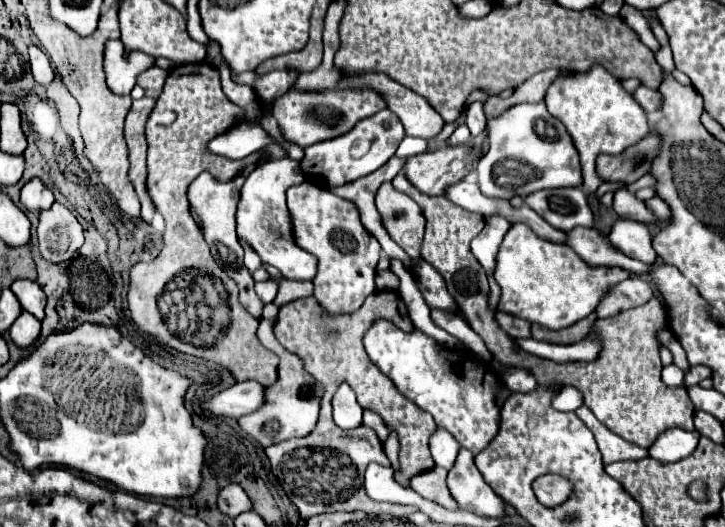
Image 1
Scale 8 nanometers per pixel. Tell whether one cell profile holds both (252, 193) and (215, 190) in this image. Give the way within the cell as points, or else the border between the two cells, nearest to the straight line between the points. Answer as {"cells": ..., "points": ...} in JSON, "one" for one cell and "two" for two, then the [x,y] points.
{"cells":"two","points":[[242,241],[237,237],[236,234],[236,212],[240,201],[242,188],[244,187],[247,177],[253,172],[255,165]]}

